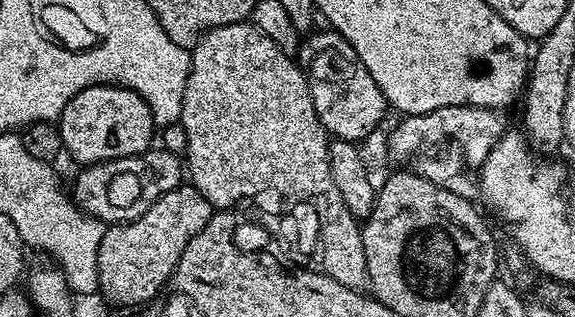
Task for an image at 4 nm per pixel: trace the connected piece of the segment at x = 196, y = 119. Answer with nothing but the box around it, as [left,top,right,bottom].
[179,21,369,290]

